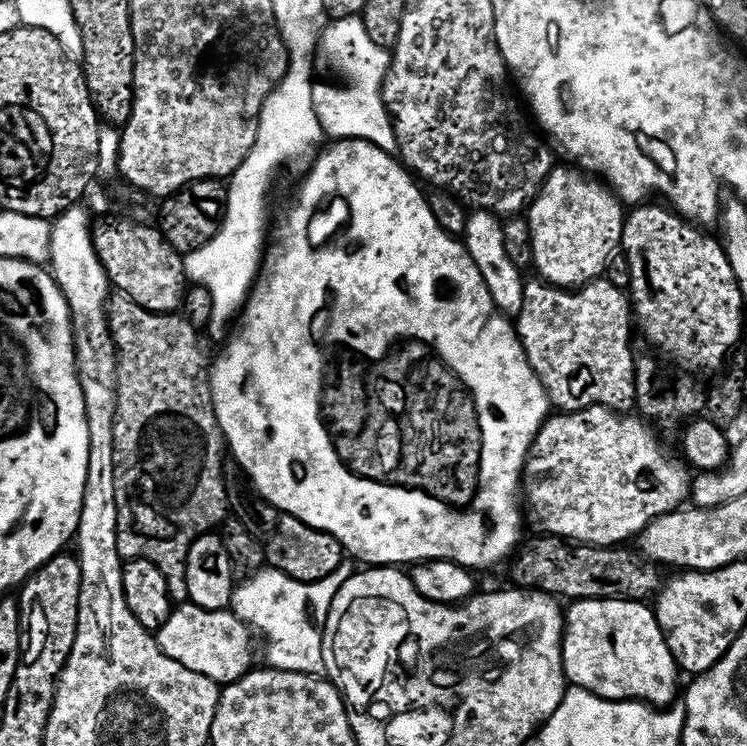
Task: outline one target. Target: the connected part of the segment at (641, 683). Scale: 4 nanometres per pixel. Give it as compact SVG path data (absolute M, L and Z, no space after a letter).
M585 598L573 600L567 607L568 613L562 623L560 657L569 685L585 688L604 700L638 700L653 706L673 703L678 665L664 640L664 631L658 626L655 611L645 601Z

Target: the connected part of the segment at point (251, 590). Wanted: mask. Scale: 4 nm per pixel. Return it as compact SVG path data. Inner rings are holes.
M261 567L253 571L242 584L237 583L230 592L230 610L244 621L249 629L264 635L268 643L268 660L271 667L281 672L319 673L325 667L322 658L322 632L312 621L315 612L327 613L337 588L344 581L345 573L337 570L329 576L309 580L295 580L287 571Z

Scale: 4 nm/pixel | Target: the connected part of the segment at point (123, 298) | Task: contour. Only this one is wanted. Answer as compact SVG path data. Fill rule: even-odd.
M113 291L108 297L108 328L112 331L112 341L116 343L116 355L118 363L116 366L116 413L114 414L114 426L112 427L112 442L110 451L116 455L116 468L114 468L116 490L116 499L114 505L117 508L117 553L125 561L143 558L145 560L153 560L157 566L163 570L164 577L168 579L168 593L172 596L173 601L184 602L189 599L188 581L186 579L186 553L189 551L190 545L197 535L205 531L207 524L219 526L226 515L230 512L228 507L228 488L224 485L224 456L226 460L226 441L222 431L221 421L218 419L216 409L212 406L212 385L210 383L210 359L208 360L208 352L200 345L201 333L191 324L189 320L185 320L180 314L165 314L162 312L151 312L142 306L138 306L138 302L125 294L125 292ZM140 496L145 496L152 504L160 507L160 516L164 520L168 520L173 516L176 520L185 520L188 525L185 528L176 528L169 536L147 536L144 528L140 524L134 524L136 516L136 507L140 504Z

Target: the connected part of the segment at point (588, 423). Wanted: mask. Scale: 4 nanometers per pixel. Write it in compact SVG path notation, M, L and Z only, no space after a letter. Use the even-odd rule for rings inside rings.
M595 404L561 417L561 420L549 419L540 428L538 443L530 452L531 463L533 460L540 472L526 480L526 488L528 484L532 491L532 501L528 508L526 504L527 515L529 512L537 516L544 527L541 529L547 535L559 536L568 542L616 546L628 542L631 536L632 539L639 537L641 530L652 520L677 511L689 499L689 465L679 455L671 456L660 445L655 430L647 428L652 426L639 415L621 414L617 409Z

